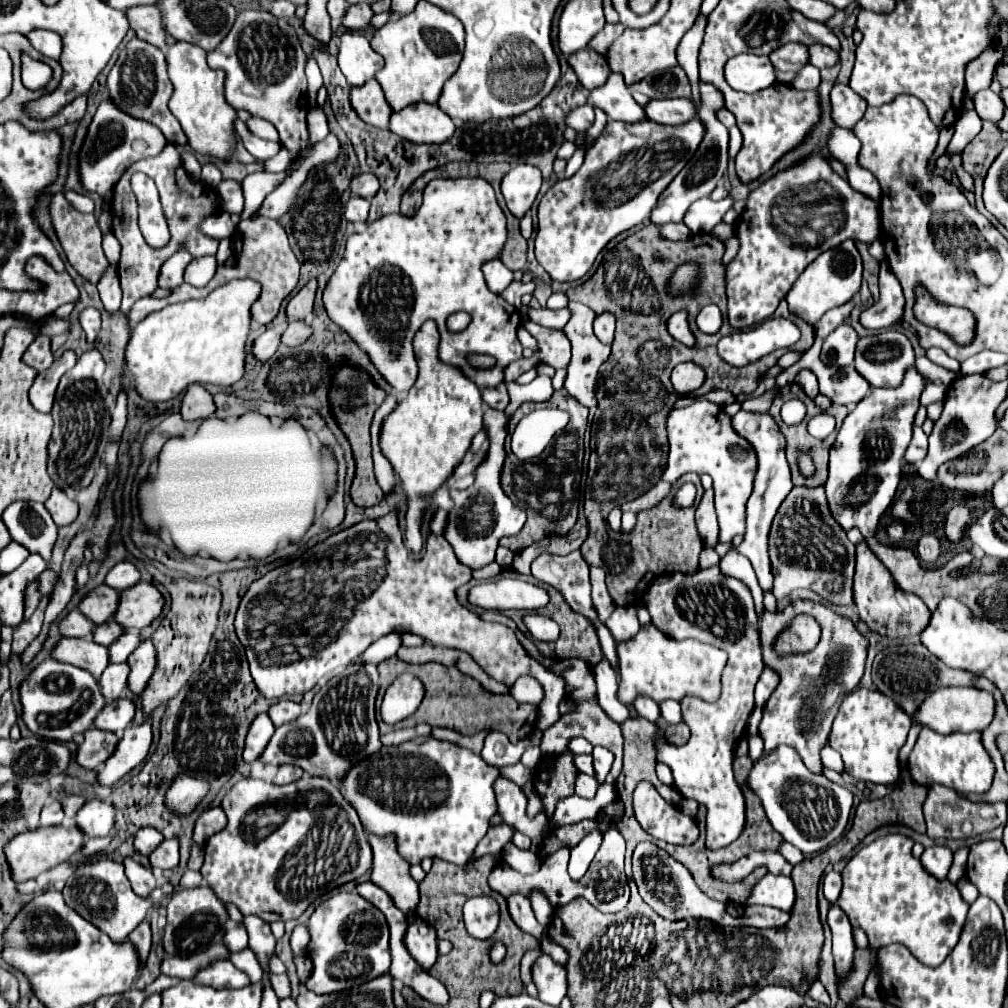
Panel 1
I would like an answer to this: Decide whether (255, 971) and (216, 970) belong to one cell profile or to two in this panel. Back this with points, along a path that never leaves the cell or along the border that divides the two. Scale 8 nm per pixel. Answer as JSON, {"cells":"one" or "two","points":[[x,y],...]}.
{"cells":"two","points":[[228,958],[239,971],[247,975],[250,984]]}

